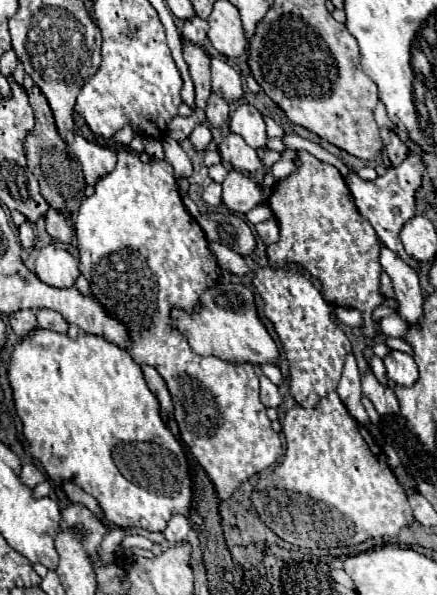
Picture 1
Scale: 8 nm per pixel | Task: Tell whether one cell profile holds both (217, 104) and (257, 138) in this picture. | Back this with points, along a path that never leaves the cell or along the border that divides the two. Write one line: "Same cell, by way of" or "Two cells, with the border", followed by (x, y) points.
Two cells, with the border (227, 123), (230, 117), (230, 112), (233, 110), (234, 107)

